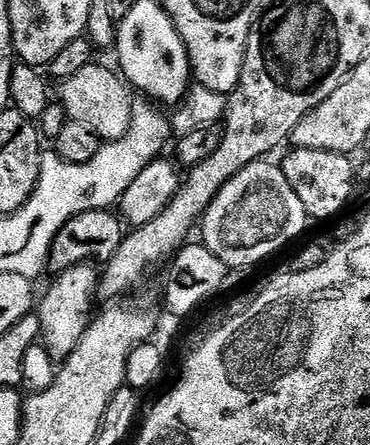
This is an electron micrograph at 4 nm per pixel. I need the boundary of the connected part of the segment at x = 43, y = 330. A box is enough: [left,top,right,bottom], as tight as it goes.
[36,263,100,363]

